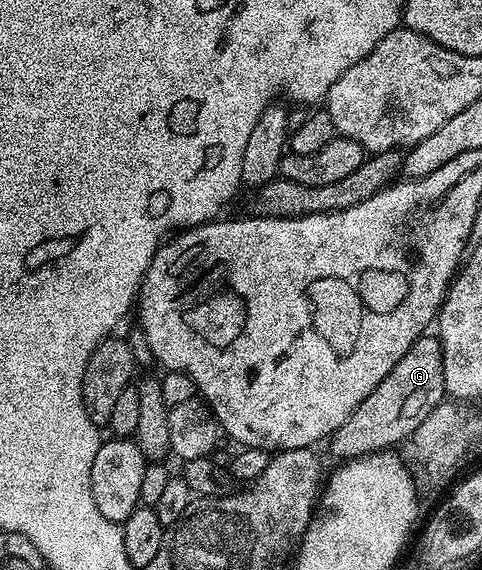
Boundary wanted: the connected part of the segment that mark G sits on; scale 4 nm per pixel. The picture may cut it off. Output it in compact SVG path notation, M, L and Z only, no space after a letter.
M426 334L414 342L399 362L395 362L387 378L383 378L383 382L379 382L379 386L375 386L370 396L347 418L347 422L337 428L328 441L329 448L341 462L396 449L396 444L404 445L415 430L423 426L423 418L438 408L446 396L441 341L436 335Z

